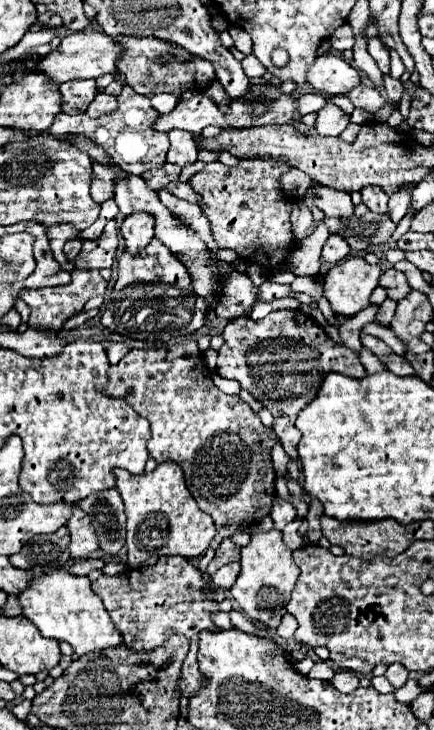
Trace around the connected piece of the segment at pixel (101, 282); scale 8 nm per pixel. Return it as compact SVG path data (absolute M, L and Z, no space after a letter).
M75 269L71 273L71 283L65 287L45 287L45 289L23 289L21 299L31 307L31 315L29 315L29 325L31 327L45 327L45 329L55 329L59 331L63 327L63 323L73 317L75 313L79 313L83 309L83 305L95 297L95 295L103 295L107 281L101 277L101 273L97 269Z

